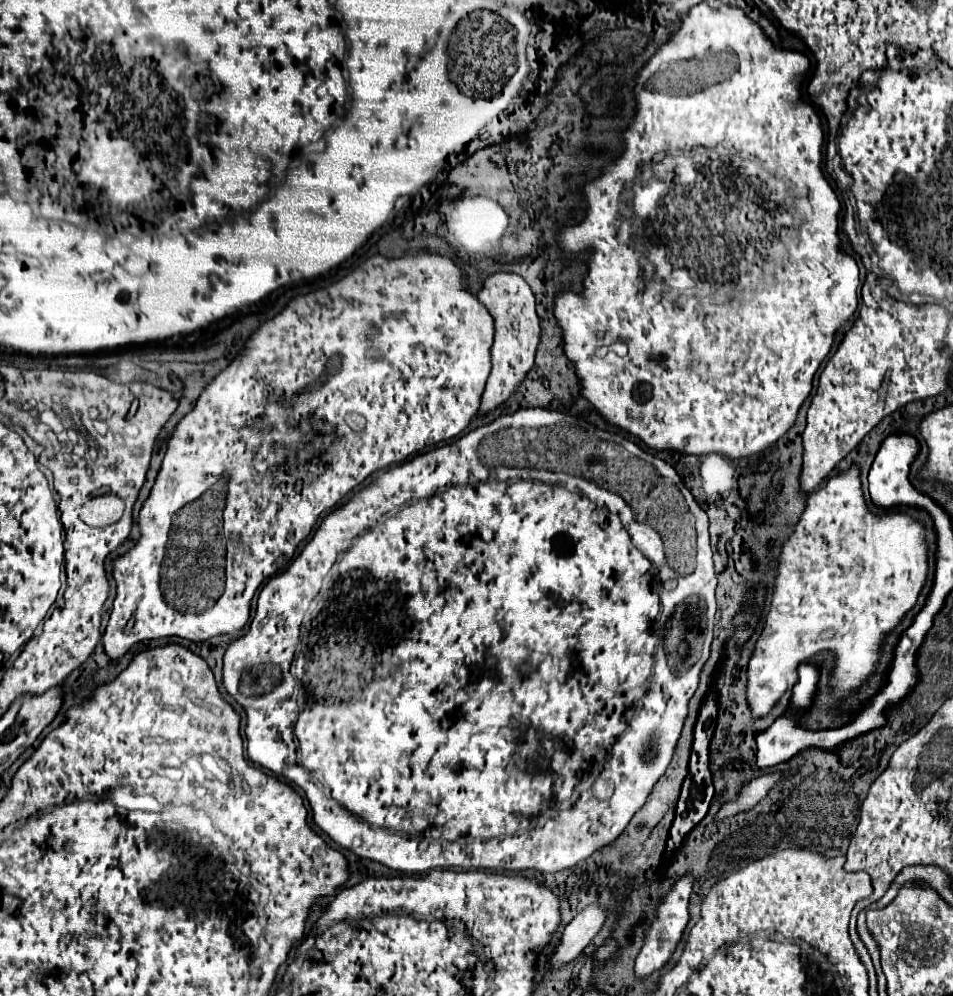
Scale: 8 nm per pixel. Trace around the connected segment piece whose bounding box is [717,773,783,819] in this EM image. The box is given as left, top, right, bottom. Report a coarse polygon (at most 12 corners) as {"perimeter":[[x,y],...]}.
{"perimeter":[[783,773],[763,775],[743,787],[737,801],[721,807],[717,817],[751,809]]}

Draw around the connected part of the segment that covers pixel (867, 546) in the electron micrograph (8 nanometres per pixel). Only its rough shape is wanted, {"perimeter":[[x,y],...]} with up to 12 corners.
{"perimeter":[[833,475],[781,547],[747,665],[767,717],[833,653],[835,715],[927,581],[925,523]]}

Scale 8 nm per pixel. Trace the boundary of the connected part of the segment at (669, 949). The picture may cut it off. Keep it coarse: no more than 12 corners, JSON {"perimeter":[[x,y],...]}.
{"perimeter":[[683,877],[657,909],[635,975],[667,965],[689,921],[693,877]]}

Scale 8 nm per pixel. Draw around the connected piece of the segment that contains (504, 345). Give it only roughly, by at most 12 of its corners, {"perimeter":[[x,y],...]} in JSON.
{"perimeter":[[495,273],[479,301],[495,323],[481,413],[533,367],[535,297],[521,275]]}

